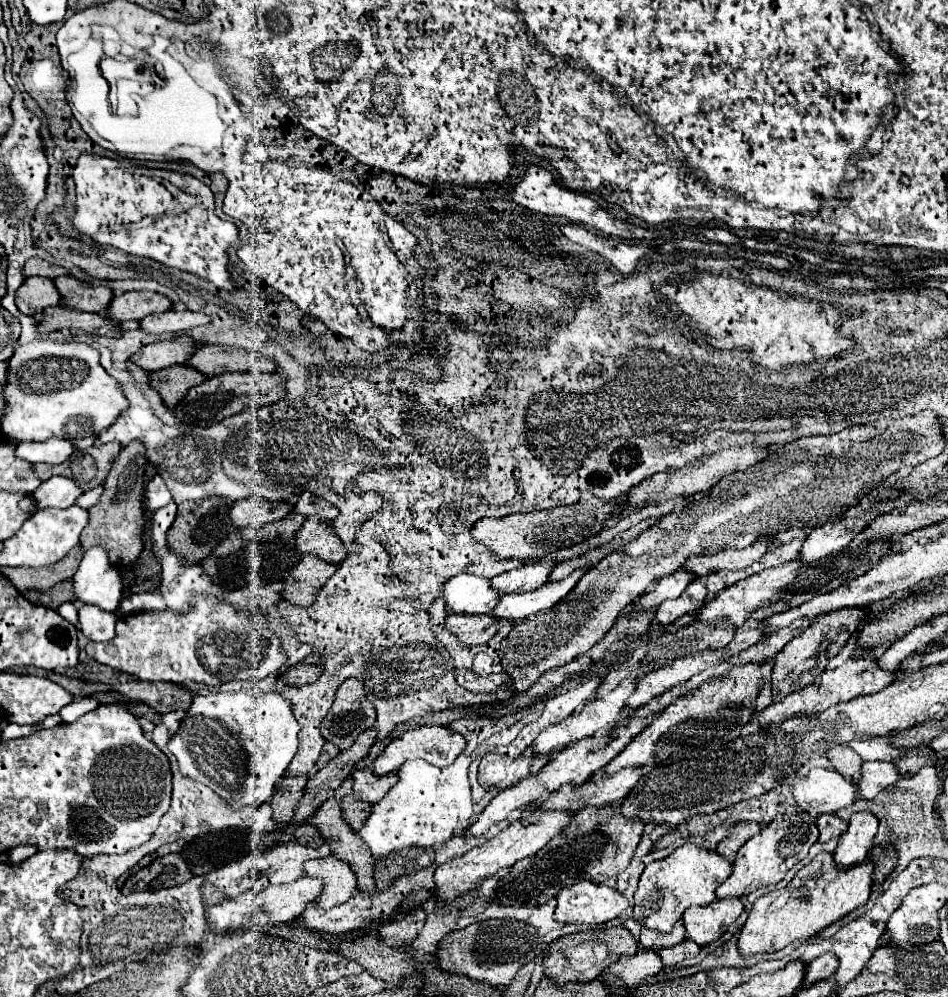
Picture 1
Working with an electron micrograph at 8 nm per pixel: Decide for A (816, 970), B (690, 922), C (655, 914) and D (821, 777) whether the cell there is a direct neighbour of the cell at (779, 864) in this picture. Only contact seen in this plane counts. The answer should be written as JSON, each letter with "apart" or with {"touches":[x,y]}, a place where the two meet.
{"A":"apart","B":{"touches":[729,896]},"C":{"touches":[723,881]},"D":{"touches":[808,813]}}

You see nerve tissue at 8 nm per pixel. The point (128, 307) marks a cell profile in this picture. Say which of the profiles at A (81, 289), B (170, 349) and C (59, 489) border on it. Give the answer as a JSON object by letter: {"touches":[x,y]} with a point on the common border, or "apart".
{"A":{"touches":[110,304]},"B":"apart","C":"apart"}

